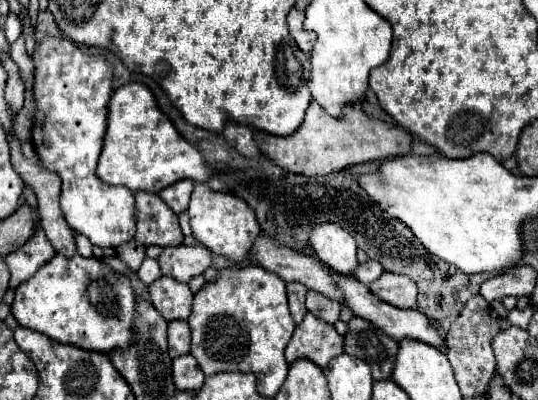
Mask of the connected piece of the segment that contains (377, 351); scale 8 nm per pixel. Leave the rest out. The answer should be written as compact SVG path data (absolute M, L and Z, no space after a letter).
M354 317L348 323L348 333L344 337L344 353L366 361L376 381L392 379L398 343L370 321Z

